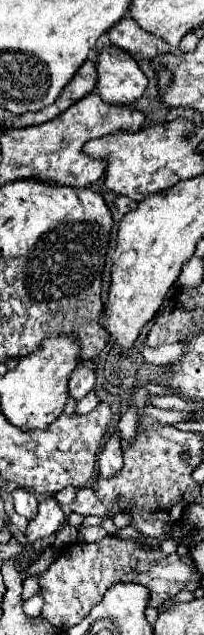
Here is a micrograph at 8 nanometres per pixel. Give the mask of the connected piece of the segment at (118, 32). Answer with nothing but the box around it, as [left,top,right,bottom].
[108,16,179,60]

